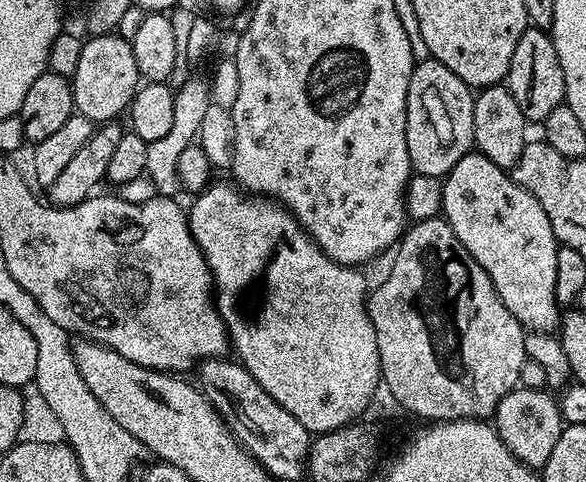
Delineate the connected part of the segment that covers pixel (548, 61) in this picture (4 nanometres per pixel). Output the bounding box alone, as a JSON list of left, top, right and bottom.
[505,27,567,123]

